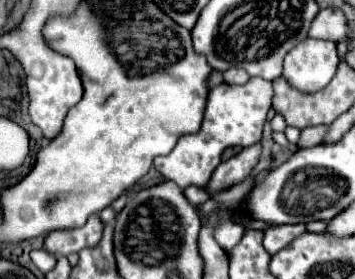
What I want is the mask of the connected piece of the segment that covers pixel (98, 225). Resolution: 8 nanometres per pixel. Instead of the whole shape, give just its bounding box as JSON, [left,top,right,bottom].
[43,216,103,256]

